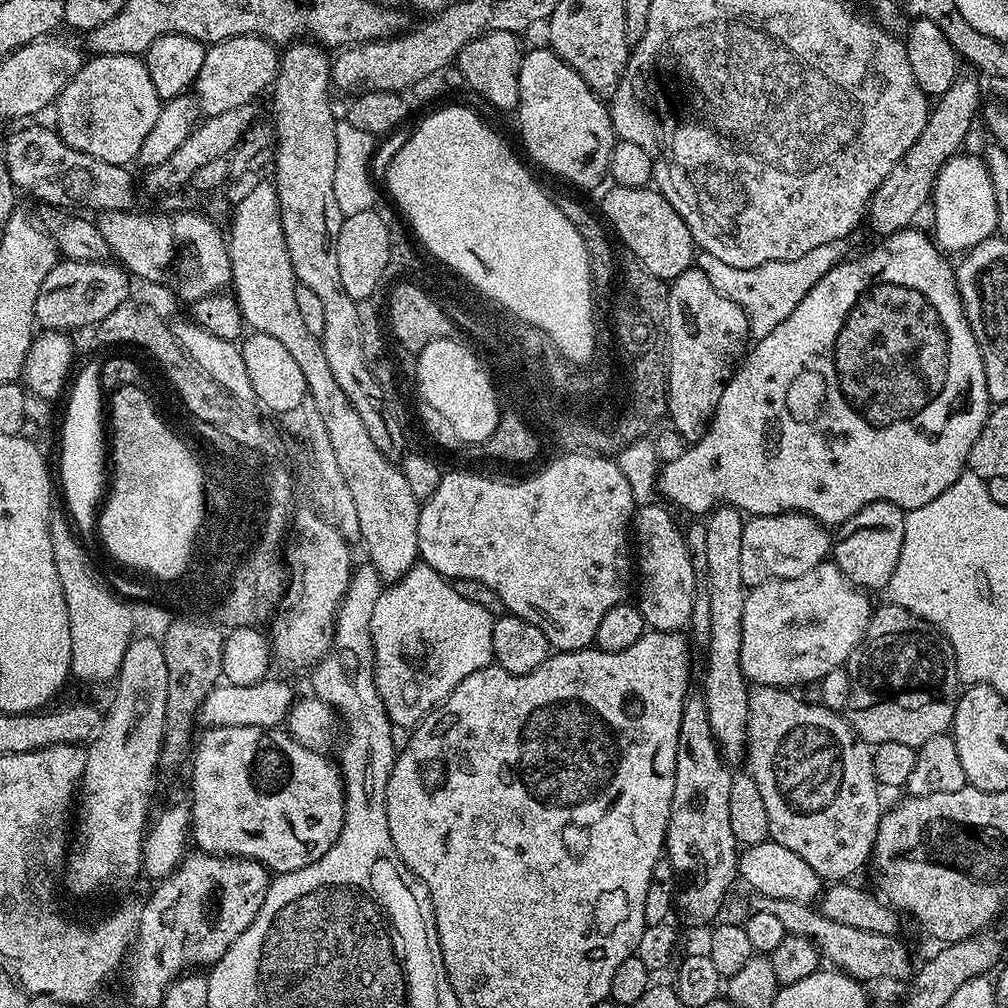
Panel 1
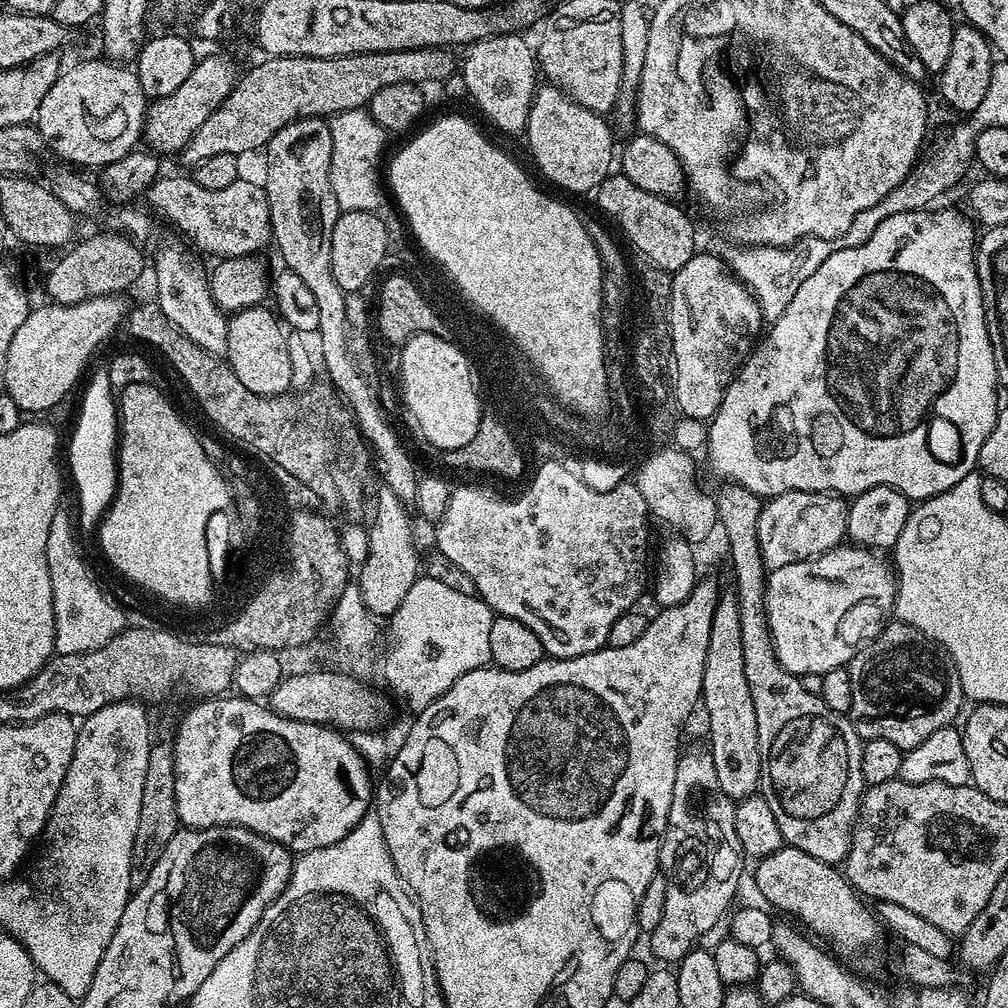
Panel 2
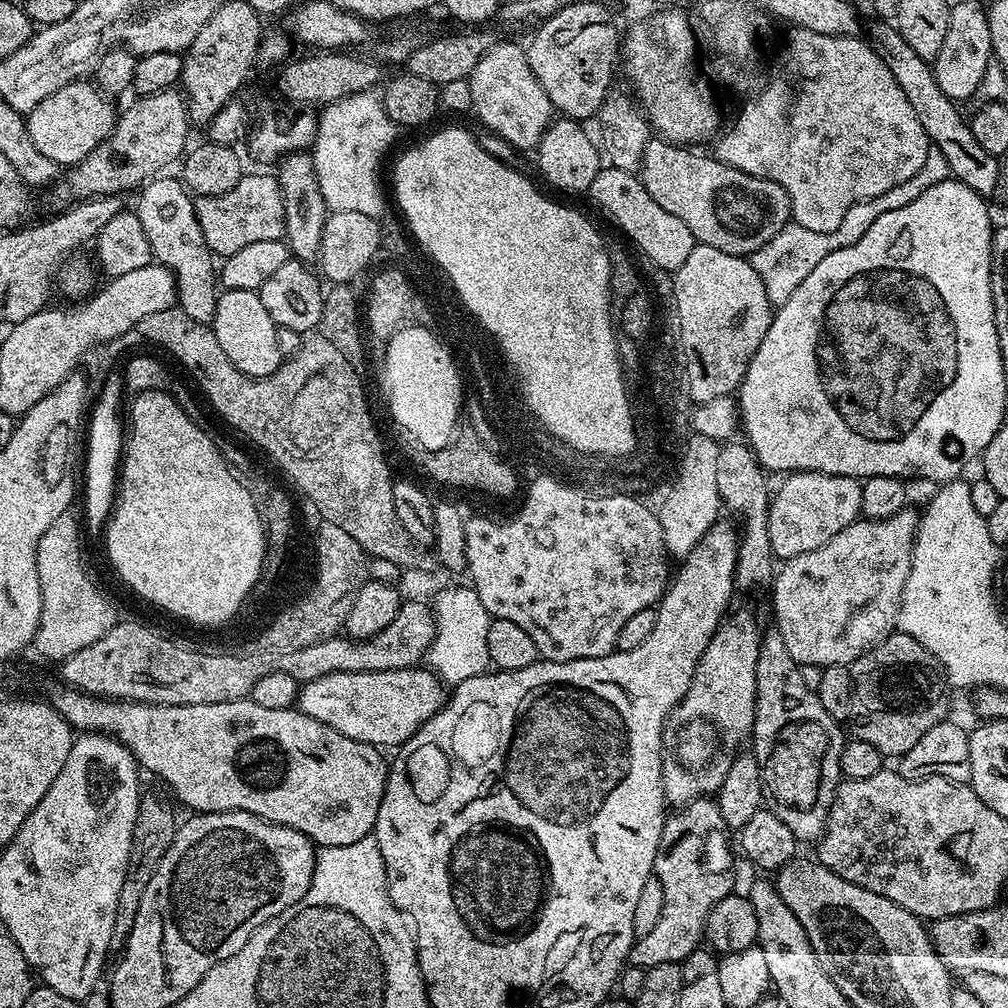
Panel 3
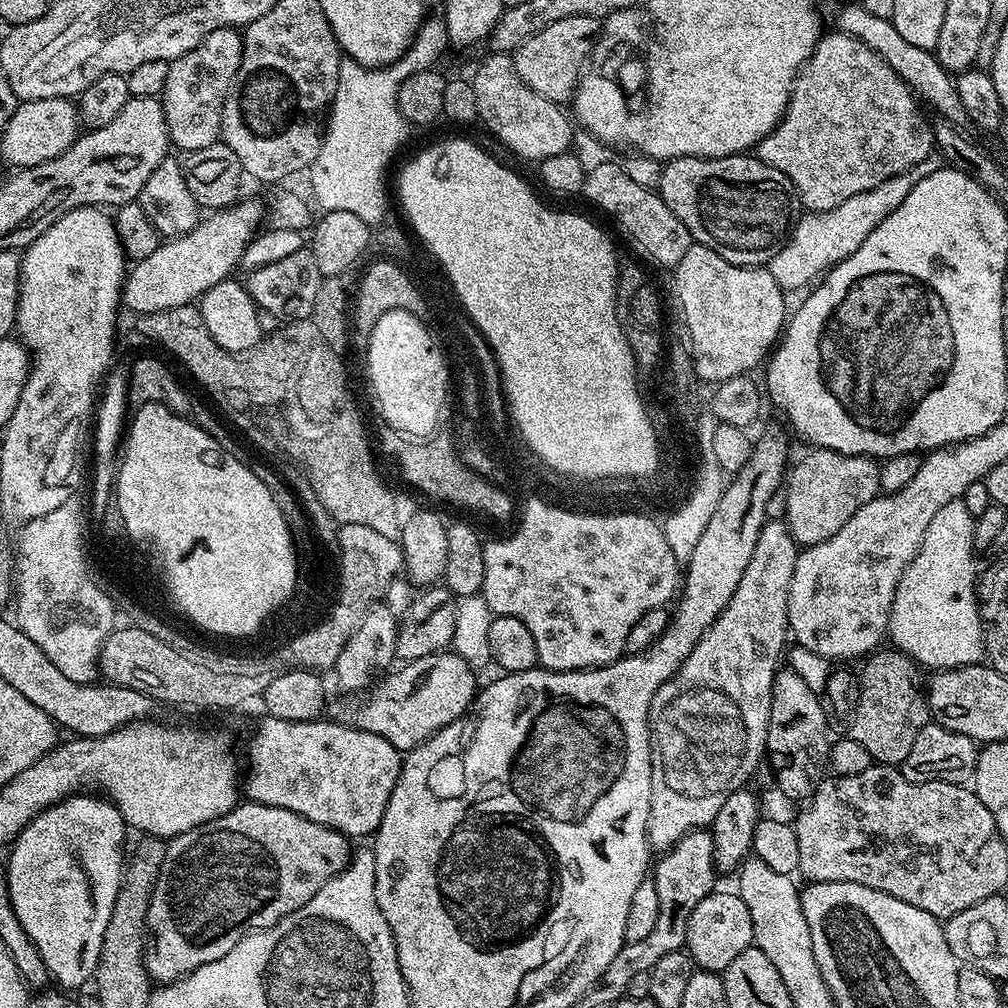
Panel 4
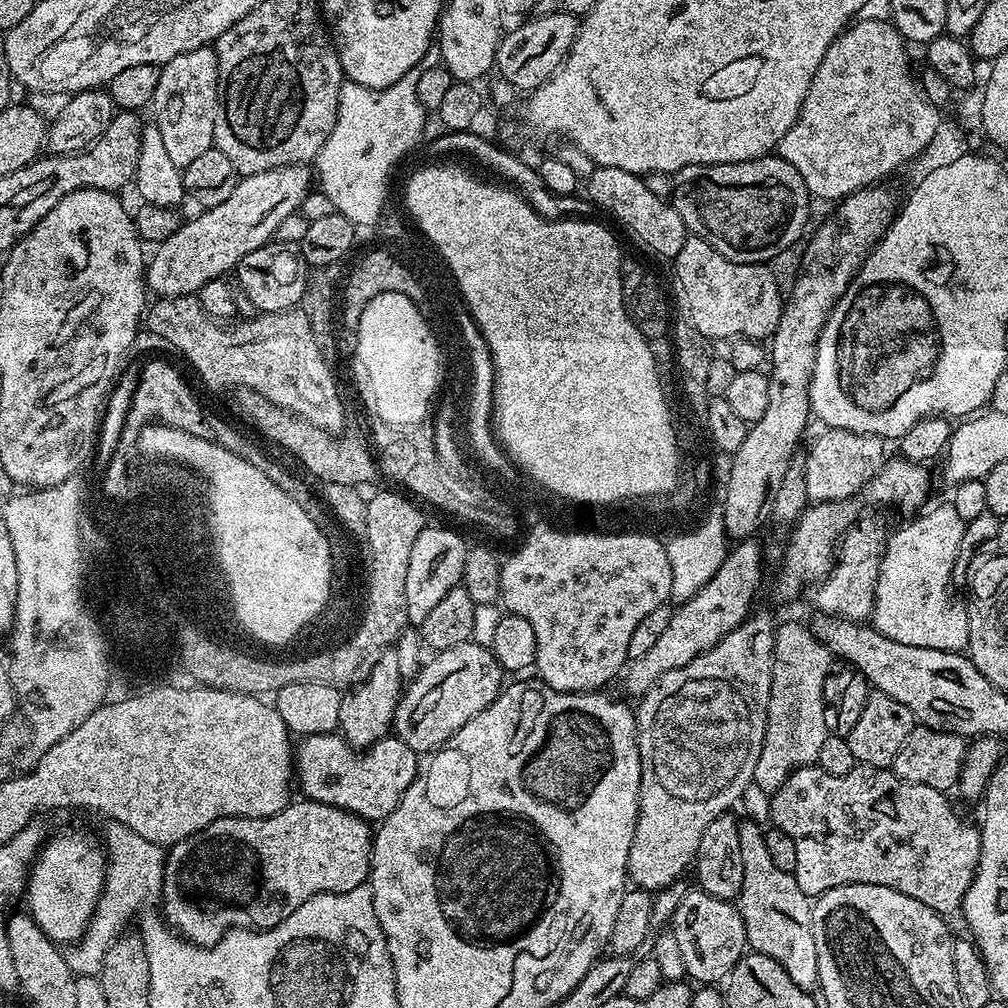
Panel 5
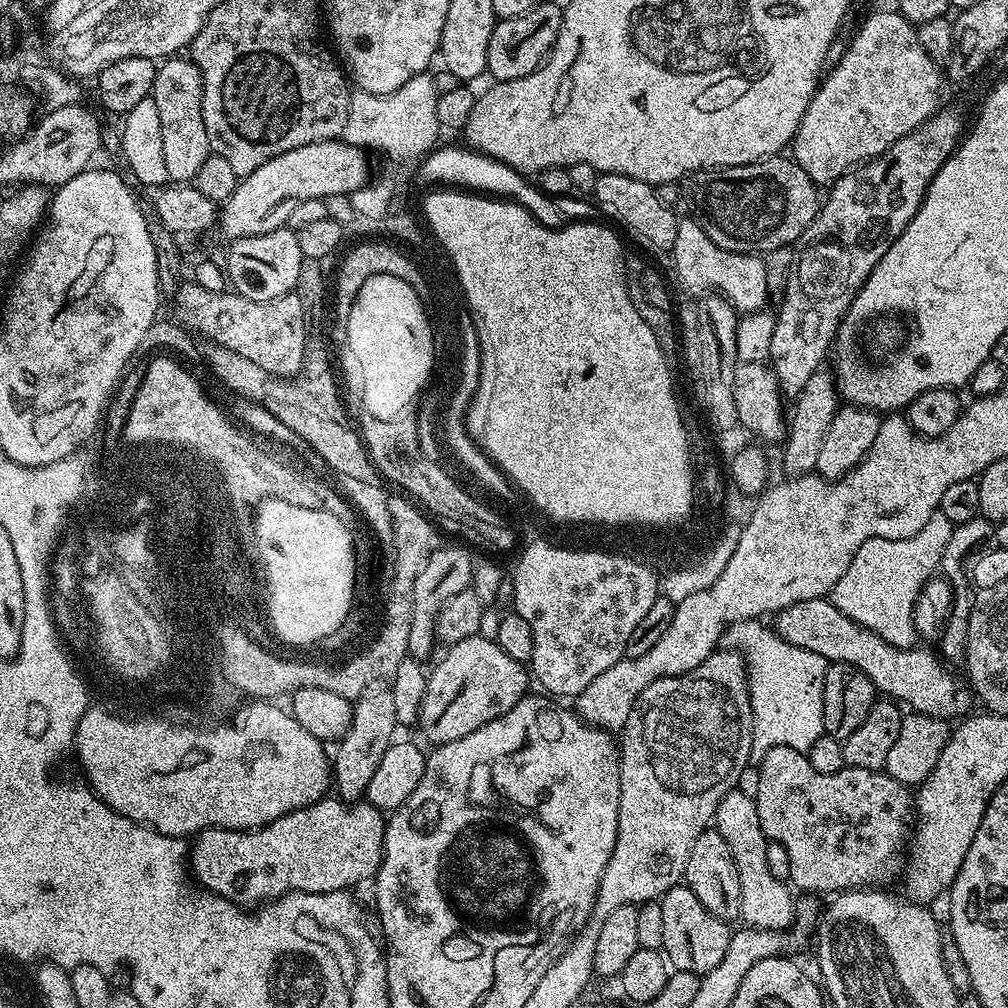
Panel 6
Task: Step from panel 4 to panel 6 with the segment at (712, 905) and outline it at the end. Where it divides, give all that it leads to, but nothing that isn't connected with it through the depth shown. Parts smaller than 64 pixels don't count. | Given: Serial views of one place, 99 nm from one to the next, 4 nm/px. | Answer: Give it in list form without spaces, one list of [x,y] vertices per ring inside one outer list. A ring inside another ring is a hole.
[[[683,882],[675,884],[669,892],[665,892],[660,897],[658,907],[662,910],[662,942],[664,943],[662,951],[675,971],[692,972],[695,976],[701,977],[710,970],[714,970],[714,966],[718,966],[718,962],[722,962],[732,932],[725,921],[714,918],[714,914],[710,914],[710,910],[706,910],[706,906],[702,906],[702,902],[698,902],[698,898],[694,898],[694,890],[690,890],[688,885]]]

